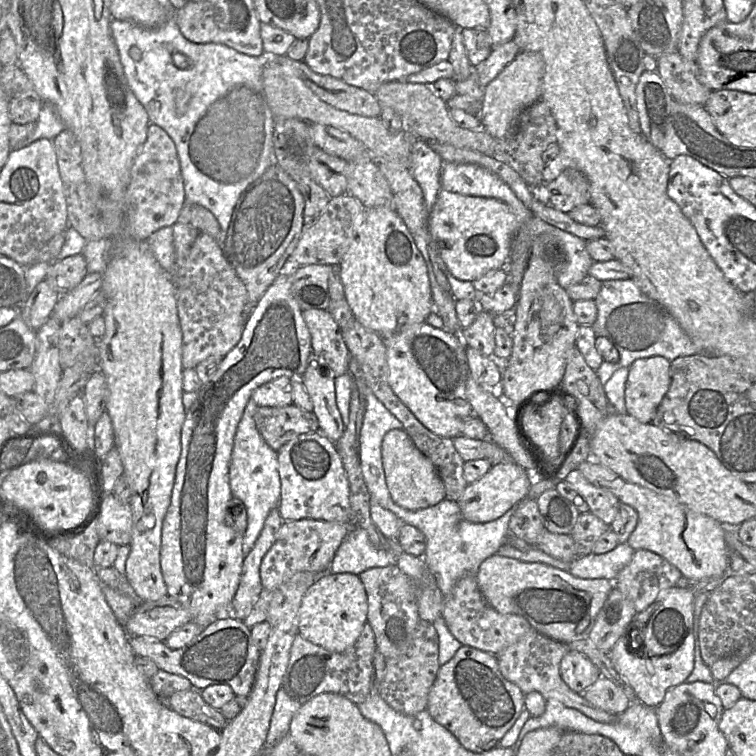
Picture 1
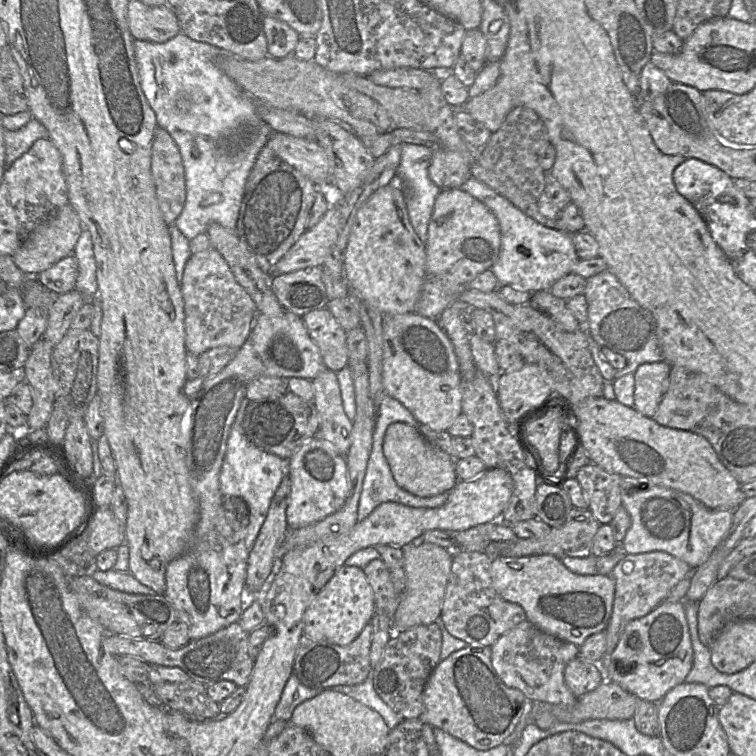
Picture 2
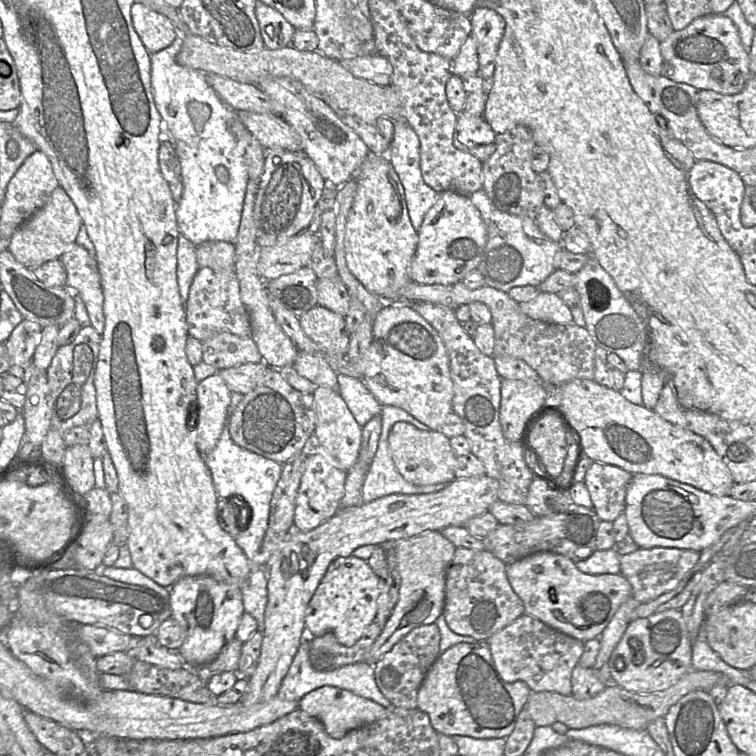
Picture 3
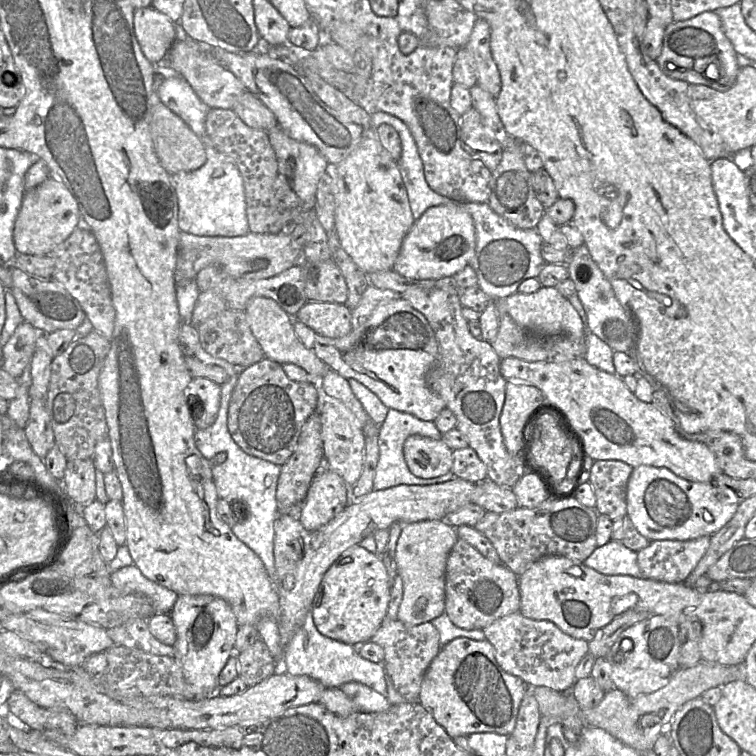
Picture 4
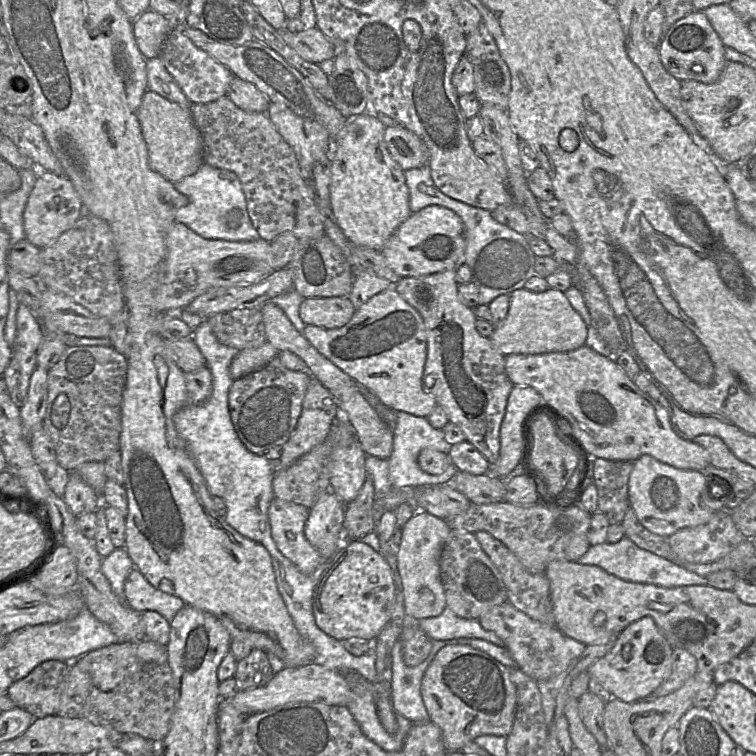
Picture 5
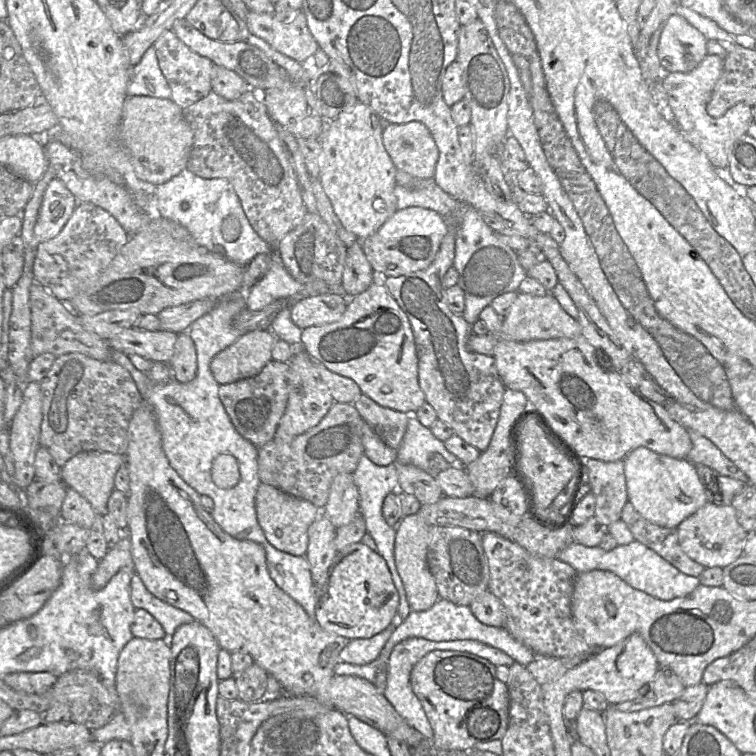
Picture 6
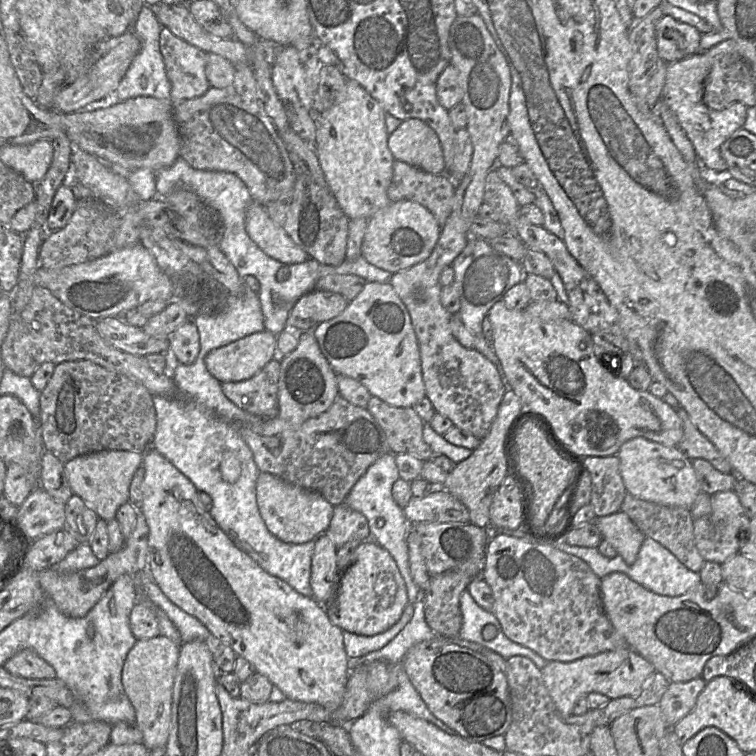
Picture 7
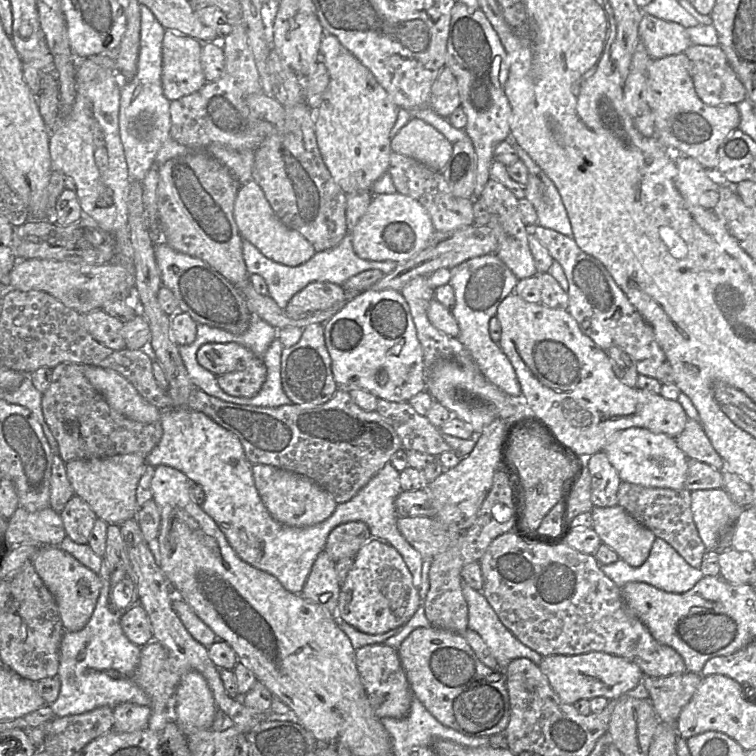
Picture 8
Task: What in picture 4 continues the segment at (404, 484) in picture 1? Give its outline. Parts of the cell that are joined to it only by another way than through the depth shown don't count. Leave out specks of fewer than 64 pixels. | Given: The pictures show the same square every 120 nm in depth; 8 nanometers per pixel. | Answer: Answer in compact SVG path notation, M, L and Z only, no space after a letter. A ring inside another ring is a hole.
M411 435L404 442L403 454L410 472L419 478L439 477L452 469L452 450L443 439Z

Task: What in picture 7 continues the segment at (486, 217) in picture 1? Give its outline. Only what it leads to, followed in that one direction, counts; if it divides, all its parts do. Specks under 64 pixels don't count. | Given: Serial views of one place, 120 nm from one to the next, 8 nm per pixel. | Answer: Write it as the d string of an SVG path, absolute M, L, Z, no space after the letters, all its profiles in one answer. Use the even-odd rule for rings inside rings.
M408 199L390 202L368 219L361 254L365 260L392 275L427 259L433 251L441 227L424 206Z

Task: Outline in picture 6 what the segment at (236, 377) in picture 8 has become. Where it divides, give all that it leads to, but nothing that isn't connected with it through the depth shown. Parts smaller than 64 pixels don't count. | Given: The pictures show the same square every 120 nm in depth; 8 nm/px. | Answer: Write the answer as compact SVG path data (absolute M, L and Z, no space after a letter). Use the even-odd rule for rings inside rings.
M271 360L256 376L219 386L219 398L235 429L257 448L275 438L288 402L289 373L288 362Z

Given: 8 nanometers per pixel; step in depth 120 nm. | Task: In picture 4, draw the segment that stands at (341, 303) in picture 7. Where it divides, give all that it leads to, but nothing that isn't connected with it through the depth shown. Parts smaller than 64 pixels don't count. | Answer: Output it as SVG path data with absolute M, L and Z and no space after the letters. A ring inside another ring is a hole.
M308 301L296 314L298 321L328 338L341 338L351 330L351 310L345 304Z

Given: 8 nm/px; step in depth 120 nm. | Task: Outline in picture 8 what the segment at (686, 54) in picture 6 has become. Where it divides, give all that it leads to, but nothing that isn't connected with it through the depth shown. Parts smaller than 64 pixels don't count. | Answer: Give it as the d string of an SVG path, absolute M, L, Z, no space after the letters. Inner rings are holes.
M649 14L642 15L638 32L652 59L684 53L692 45L687 28Z

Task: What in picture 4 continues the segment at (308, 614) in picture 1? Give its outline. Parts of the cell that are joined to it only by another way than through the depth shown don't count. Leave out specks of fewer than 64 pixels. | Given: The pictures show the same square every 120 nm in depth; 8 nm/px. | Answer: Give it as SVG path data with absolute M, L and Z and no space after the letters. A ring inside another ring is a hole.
M359 544L349 547L325 572L314 596L310 613L316 629L329 639L355 648L370 641L385 618L391 586L380 555Z

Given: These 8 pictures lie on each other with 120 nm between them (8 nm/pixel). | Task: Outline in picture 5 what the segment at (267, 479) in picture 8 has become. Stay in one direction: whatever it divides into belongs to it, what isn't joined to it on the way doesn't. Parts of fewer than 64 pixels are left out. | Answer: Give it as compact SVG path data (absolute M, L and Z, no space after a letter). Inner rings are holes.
M274 498L268 509L271 535L277 549L304 574L319 573L330 560L325 560L314 549L304 535L304 526L309 517L310 508Z

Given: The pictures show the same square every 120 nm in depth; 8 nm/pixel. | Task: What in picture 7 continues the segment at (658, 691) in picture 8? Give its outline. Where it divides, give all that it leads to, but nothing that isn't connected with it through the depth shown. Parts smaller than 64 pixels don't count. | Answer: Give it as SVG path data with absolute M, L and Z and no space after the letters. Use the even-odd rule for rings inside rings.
M700 677L688 682L671 682L669 684L658 703L669 728L673 728L693 710L706 683Z

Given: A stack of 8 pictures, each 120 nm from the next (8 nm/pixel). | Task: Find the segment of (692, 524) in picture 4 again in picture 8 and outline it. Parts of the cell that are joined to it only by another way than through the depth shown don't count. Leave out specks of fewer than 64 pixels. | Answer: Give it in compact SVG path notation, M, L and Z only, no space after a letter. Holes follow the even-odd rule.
M630 427L612 434L602 451L623 482L649 488L684 489L688 458L673 437L646 428Z

